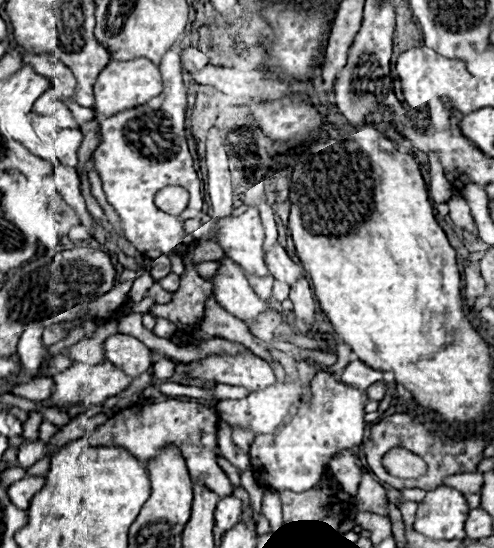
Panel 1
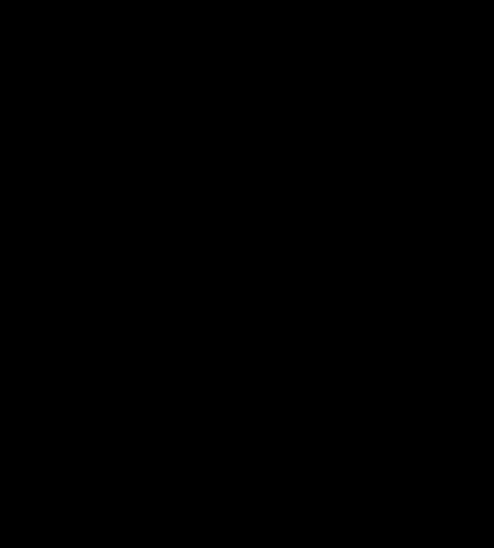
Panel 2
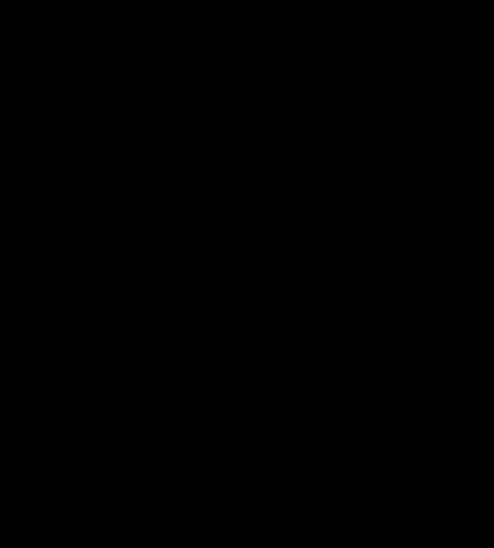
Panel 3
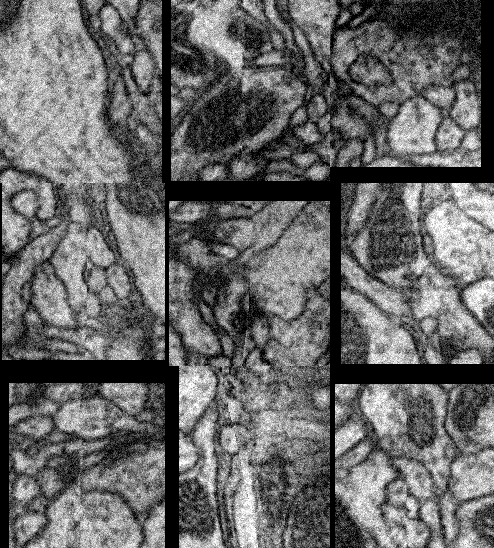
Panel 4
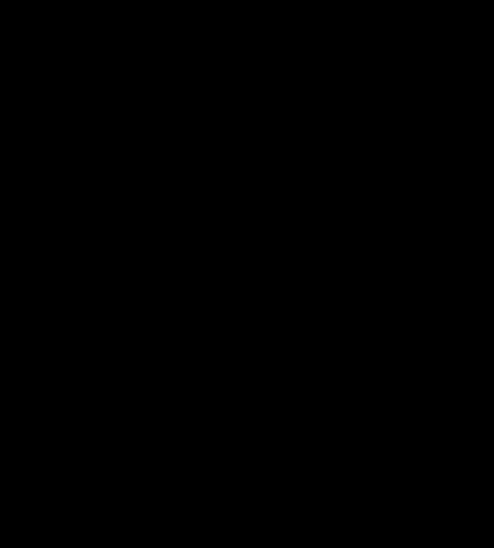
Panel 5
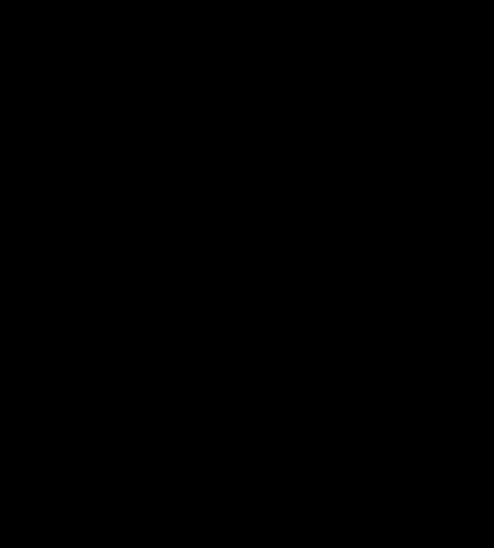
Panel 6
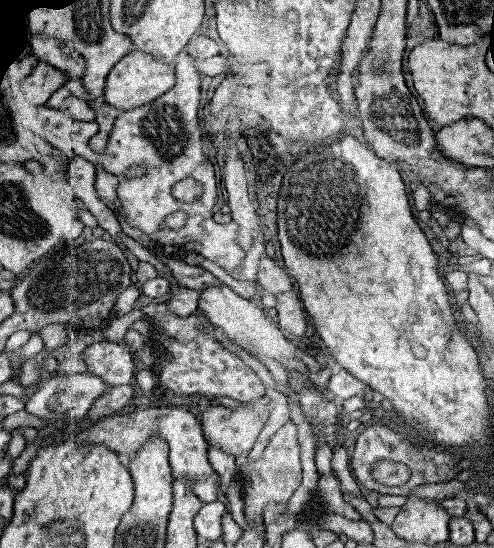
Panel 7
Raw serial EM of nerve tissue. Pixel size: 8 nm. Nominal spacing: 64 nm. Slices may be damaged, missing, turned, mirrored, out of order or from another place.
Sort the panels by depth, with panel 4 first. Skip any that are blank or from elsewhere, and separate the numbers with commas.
4, 1, 7

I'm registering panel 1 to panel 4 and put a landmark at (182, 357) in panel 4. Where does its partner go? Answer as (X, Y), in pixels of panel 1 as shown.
(193, 499)

